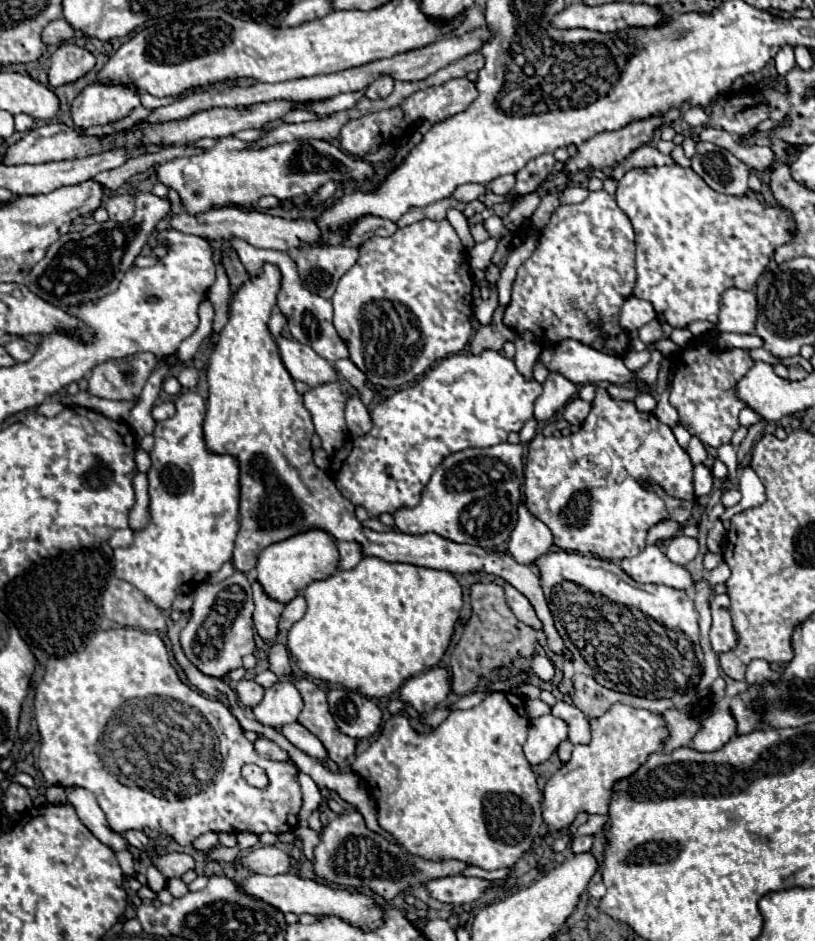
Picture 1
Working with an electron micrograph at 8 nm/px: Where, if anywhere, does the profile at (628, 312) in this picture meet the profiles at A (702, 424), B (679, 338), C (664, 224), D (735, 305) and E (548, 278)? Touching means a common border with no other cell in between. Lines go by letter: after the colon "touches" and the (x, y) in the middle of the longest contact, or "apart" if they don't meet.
A: apart
B: apart
C: touches (648, 301)
D: apart
E: touches (619, 315)

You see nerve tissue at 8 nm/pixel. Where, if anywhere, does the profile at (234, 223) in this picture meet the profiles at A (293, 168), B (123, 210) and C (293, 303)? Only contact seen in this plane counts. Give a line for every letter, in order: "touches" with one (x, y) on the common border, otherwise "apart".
A: touches (218, 208)
B: apart
C: touches (256, 246)

